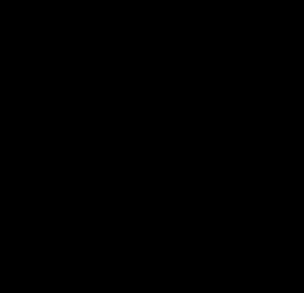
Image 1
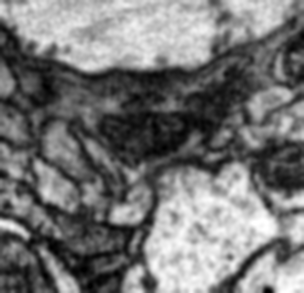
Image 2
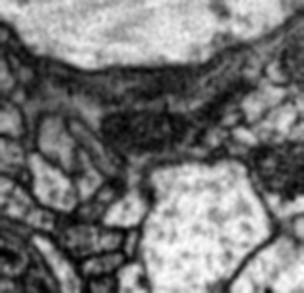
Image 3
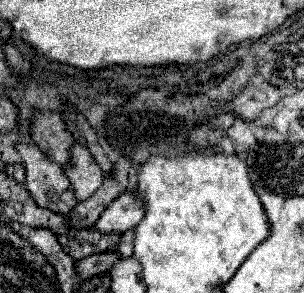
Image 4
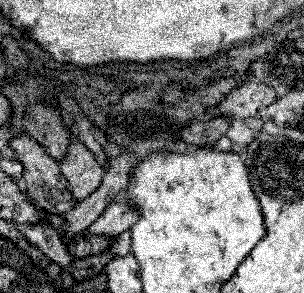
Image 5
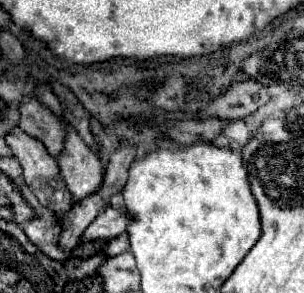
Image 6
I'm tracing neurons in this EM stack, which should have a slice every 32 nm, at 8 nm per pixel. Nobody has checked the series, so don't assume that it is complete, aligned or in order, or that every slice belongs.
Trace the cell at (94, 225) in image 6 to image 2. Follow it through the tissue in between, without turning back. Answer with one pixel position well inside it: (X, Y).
(131, 212)

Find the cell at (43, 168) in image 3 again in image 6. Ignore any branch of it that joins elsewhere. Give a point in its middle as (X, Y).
(40, 170)

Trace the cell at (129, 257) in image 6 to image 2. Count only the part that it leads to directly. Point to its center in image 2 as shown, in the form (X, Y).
(134, 286)

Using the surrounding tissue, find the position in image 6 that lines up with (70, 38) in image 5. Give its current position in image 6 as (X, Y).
(70, 38)

